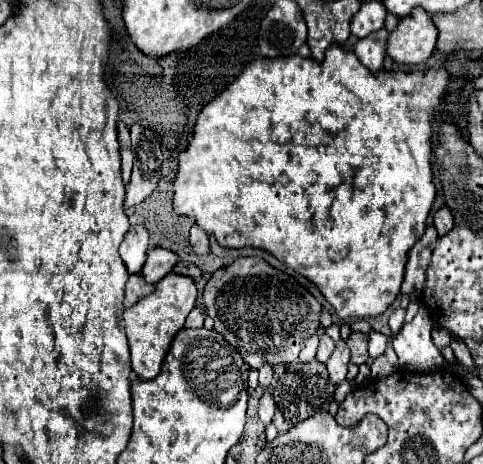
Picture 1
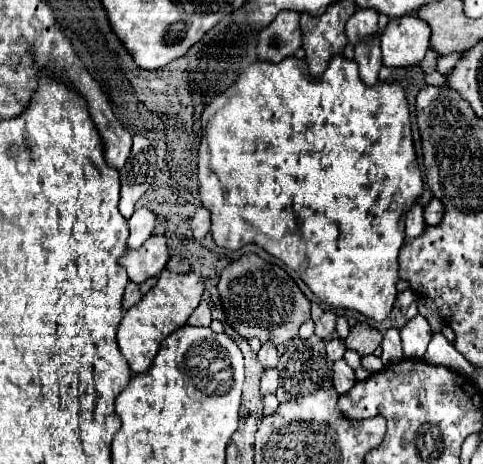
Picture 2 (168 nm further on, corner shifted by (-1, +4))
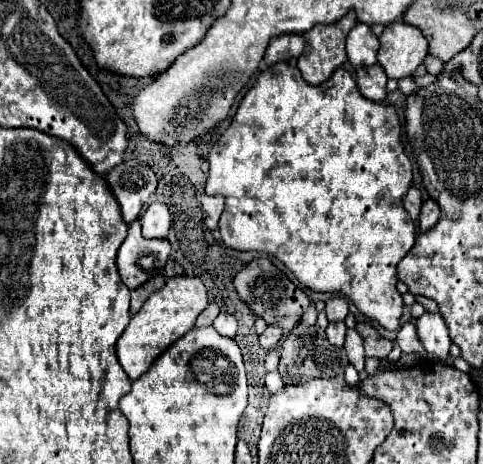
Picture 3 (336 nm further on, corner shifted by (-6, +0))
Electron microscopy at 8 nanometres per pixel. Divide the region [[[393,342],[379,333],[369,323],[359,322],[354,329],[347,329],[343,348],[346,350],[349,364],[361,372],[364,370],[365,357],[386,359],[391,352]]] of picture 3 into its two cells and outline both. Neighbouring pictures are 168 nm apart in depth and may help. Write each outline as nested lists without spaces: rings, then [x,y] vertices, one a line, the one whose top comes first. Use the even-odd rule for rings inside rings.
[[[357,323],[356,332],[362,336],[365,357],[373,357],[376,359],[386,359],[388,353],[393,349],[393,342],[388,340],[386,336],[379,333],[369,323]]]
[[[355,328],[347,329],[343,348],[346,350],[349,364],[354,365],[359,372],[364,370],[365,350],[363,340],[362,336],[356,332]]]

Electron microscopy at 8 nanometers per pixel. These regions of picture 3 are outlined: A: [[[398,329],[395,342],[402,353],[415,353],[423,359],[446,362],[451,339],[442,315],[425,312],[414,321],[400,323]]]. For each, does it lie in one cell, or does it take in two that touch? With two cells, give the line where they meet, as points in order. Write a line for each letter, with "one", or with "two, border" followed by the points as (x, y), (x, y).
A: two, border (414, 321), (417, 339), (426, 353), (426, 358)

